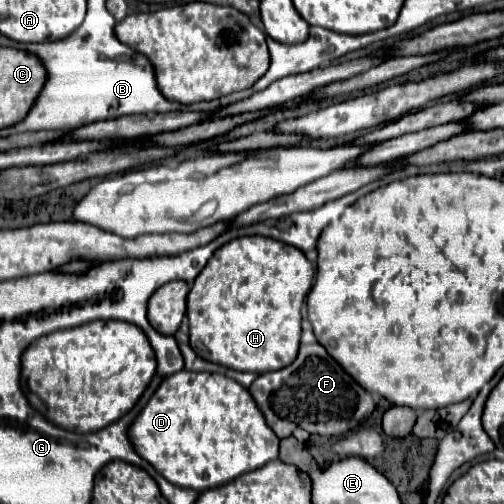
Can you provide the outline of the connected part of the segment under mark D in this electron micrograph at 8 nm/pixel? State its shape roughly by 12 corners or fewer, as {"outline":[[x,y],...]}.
{"outline":[[188,370],[162,380],[128,436],[196,492],[276,460],[244,386]]}

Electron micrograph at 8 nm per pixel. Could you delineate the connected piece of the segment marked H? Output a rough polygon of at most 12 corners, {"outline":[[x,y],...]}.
{"outline":[[242,236],[188,294],[198,356],[242,372],[296,360],[314,266]]}

